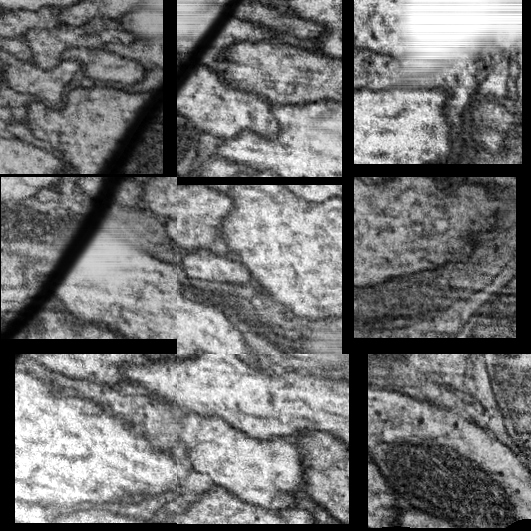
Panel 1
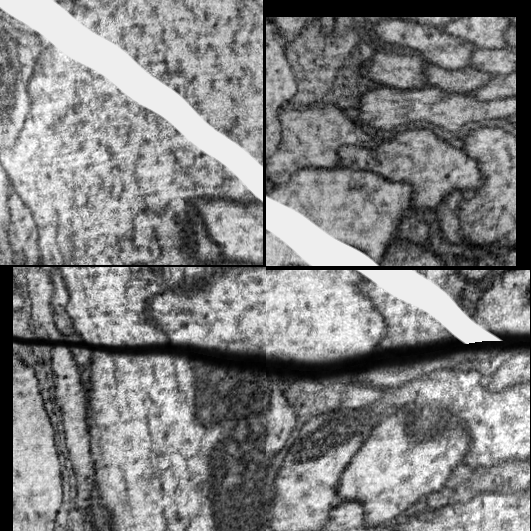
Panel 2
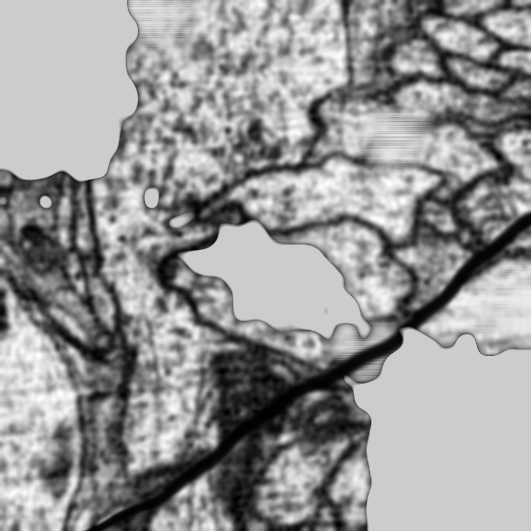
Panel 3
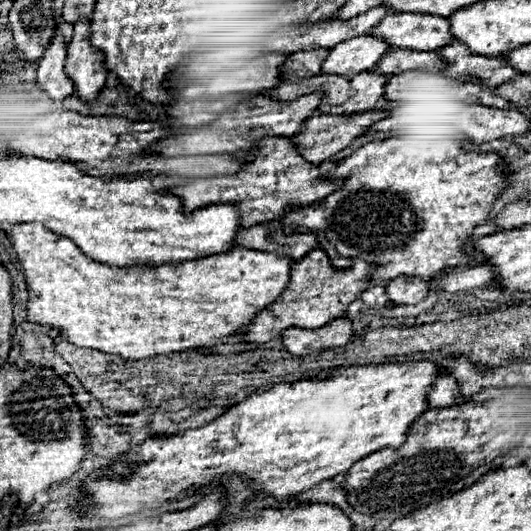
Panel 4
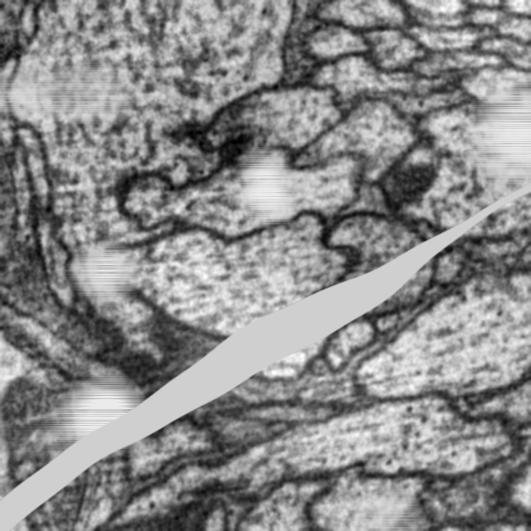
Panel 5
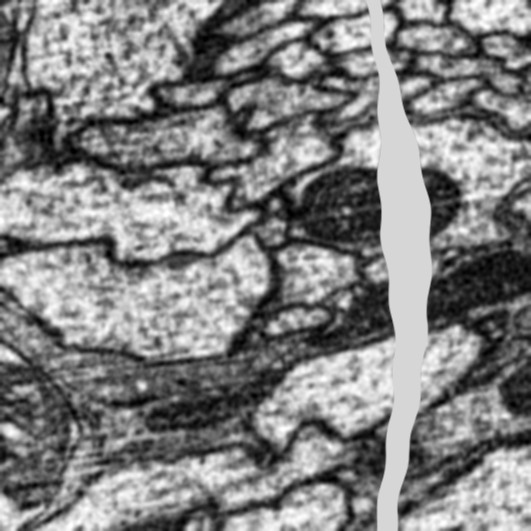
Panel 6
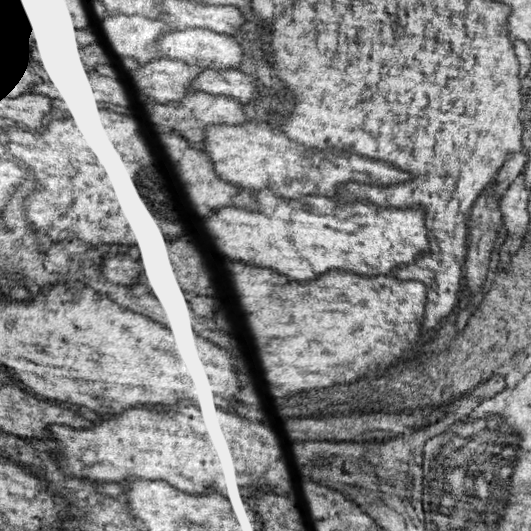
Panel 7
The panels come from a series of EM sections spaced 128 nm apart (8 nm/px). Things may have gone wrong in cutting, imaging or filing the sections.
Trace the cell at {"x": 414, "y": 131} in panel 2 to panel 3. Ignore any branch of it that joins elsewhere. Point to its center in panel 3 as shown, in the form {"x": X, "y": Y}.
{"x": 449, "y": 150}

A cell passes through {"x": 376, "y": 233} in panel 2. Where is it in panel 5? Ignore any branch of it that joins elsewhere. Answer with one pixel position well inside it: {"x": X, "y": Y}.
{"x": 235, "y": 203}

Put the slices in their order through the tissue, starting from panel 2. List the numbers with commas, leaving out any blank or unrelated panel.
2, 3, 5, 7, 1, 6, 4

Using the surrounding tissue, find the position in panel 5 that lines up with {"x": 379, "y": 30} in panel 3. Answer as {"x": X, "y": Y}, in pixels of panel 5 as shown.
{"x": 321, "y": 13}

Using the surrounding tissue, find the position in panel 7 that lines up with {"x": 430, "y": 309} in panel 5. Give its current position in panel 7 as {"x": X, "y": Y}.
{"x": 125, "y": 306}

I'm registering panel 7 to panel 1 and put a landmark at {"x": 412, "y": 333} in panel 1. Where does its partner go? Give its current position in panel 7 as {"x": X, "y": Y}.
{"x": 380, "y": 444}

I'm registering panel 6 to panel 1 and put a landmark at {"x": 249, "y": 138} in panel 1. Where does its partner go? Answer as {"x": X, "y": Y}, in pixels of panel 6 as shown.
{"x": 266, "y": 196}

